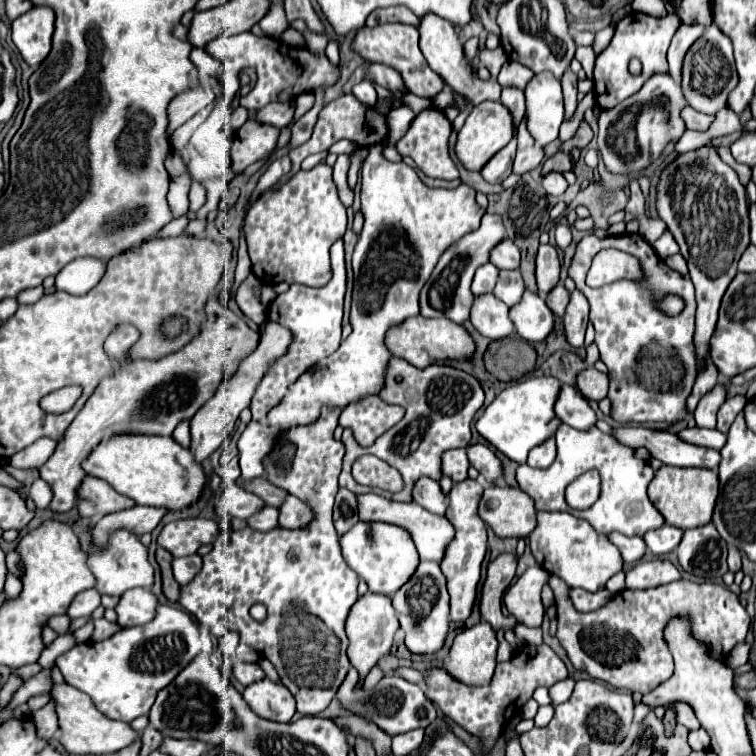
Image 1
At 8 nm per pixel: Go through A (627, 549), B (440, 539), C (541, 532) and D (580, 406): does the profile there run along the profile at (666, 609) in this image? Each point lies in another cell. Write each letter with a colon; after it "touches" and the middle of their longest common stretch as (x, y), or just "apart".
A: apart
B: apart
C: touches (561, 580)
D: apart

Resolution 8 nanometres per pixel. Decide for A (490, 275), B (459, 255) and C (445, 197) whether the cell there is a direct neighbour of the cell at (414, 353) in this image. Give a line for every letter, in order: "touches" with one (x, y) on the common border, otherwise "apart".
A: apart
B: touches (441, 317)
C: touches (393, 327)

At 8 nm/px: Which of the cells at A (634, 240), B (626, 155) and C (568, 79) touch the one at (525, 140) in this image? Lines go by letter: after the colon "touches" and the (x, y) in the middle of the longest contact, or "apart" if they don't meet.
A: apart
B: apart
C: apart

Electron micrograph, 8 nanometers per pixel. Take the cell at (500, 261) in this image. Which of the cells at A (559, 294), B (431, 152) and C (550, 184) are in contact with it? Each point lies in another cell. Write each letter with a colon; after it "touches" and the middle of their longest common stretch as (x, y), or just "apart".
A: apart
B: apart
C: apart

